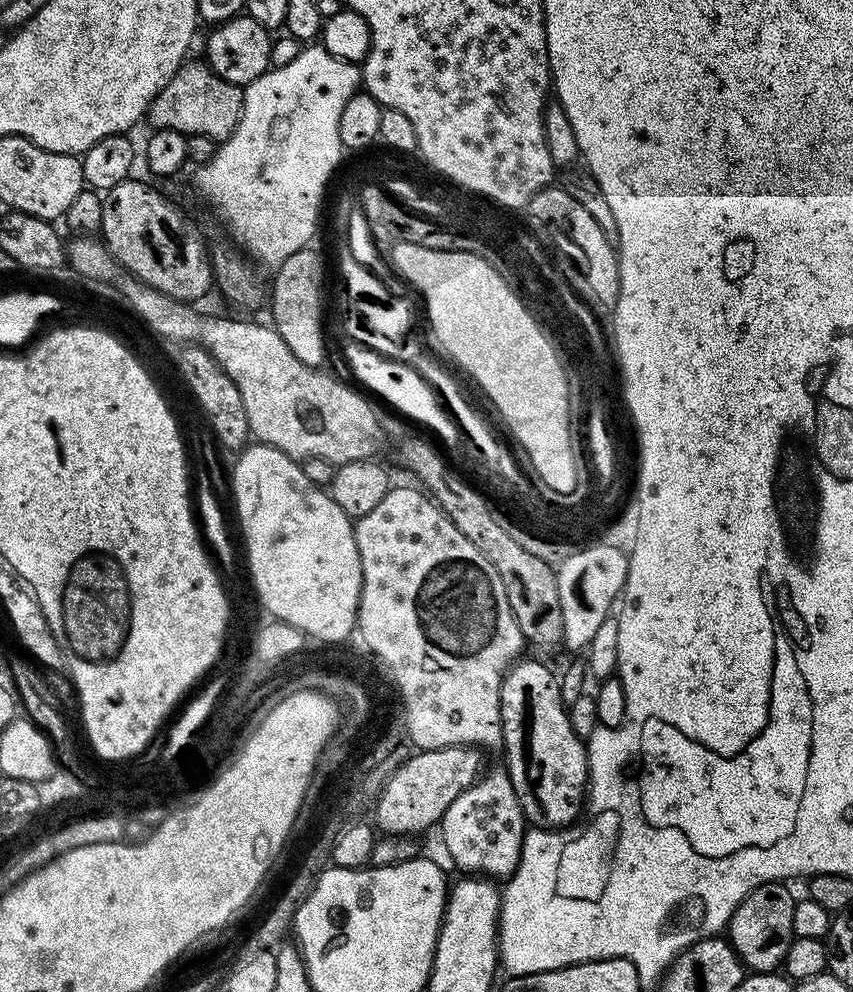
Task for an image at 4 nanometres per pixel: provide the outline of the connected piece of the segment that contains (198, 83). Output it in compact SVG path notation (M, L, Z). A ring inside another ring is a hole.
M185 62L158 90L158 94L152 99L148 107L147 123L152 123L153 129L174 130L181 132L183 136L205 136L217 142L227 140L240 121L242 106L244 105L244 88L239 84L226 82L207 63L191 64Z

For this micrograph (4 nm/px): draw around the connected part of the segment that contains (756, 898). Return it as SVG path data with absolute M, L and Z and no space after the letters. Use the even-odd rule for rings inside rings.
M784 882L758 886L734 910L726 929L726 939L740 956L745 969L756 974L772 974L783 965L786 950L794 939L794 906L797 897L792 896Z

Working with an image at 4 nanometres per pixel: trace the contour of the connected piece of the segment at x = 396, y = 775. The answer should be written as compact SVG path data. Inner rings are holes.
M434 748L420 750L415 754L417 756L410 757L405 764L403 761L397 767L391 778L384 783L383 790L376 798L374 824L381 833L416 834L412 832L424 832L427 828L435 829L446 814L450 802L454 802L454 798L458 798L458 794L462 794L469 786L475 784L482 772L482 767L480 768L481 753L475 748Z

